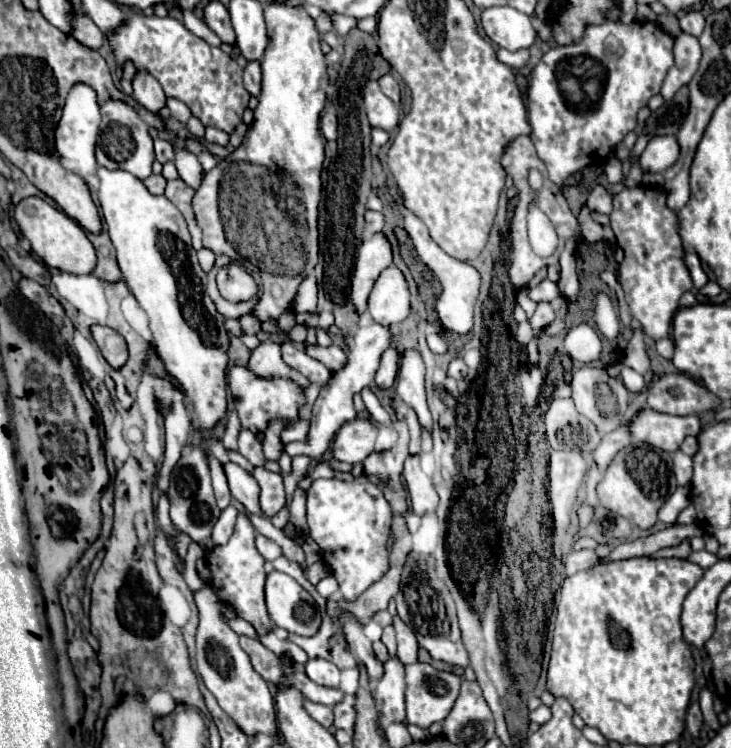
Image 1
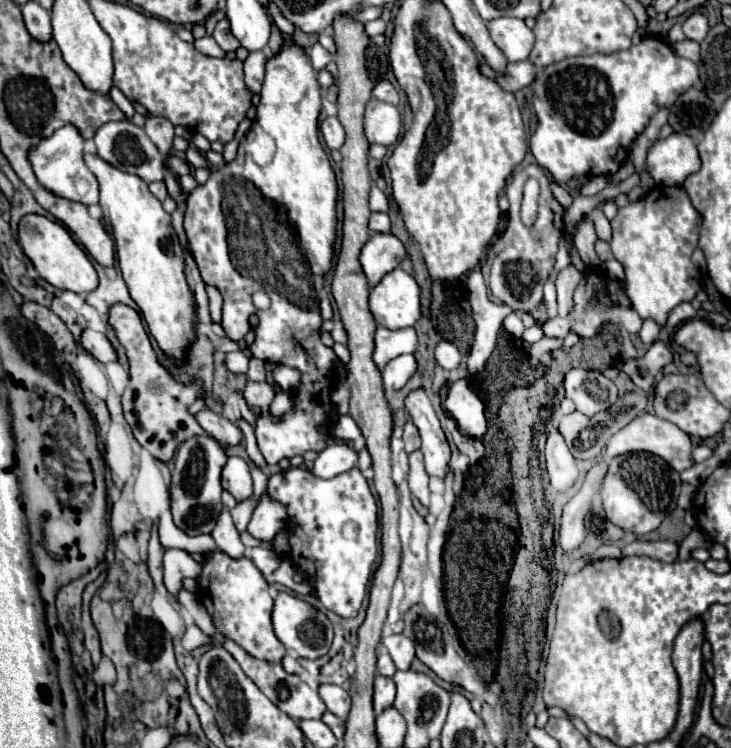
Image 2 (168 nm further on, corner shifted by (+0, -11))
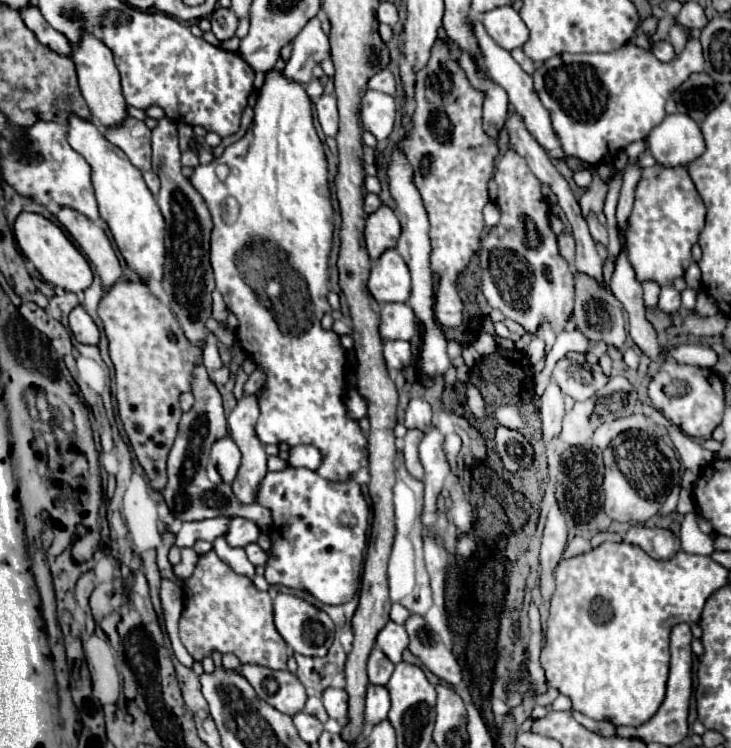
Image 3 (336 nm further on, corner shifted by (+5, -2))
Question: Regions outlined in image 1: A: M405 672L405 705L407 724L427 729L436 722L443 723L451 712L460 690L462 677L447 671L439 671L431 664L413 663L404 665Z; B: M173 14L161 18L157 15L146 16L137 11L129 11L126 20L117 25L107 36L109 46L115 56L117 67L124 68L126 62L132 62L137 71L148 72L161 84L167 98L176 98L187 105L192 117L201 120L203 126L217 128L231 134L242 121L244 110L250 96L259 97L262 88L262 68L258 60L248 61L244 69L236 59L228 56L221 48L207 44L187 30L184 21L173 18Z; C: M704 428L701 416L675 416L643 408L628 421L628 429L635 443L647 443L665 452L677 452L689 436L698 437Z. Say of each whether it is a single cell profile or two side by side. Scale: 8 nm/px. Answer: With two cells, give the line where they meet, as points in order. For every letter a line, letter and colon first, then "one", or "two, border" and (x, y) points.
A: one
B: two, border (244, 69), (241, 75), (242, 83), (252, 95)
C: one

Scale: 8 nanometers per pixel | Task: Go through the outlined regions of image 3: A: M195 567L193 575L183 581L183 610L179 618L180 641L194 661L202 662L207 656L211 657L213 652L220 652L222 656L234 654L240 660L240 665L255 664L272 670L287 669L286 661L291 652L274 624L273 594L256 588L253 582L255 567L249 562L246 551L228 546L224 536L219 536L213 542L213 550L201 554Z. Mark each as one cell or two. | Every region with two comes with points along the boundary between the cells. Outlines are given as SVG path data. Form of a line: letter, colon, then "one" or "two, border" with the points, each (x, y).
A: two, border (213, 548), (216, 555), (234, 571), (252, 579)

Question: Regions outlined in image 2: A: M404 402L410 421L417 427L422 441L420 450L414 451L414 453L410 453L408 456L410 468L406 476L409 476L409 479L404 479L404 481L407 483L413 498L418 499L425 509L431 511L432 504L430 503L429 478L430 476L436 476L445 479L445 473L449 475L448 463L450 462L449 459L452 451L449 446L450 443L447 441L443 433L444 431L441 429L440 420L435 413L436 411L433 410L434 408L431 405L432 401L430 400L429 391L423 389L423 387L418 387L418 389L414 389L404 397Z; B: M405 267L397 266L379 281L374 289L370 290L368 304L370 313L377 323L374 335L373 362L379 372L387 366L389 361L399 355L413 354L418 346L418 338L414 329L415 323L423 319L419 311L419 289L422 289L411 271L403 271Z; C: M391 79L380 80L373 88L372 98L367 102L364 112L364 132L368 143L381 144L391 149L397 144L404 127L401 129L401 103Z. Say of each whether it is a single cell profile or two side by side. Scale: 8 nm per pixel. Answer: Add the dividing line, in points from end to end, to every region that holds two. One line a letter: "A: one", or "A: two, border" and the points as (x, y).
A: two, border (420, 450), (423, 456), (425, 471), (430, 475)
B: two, border (377, 326), (384, 326), (389, 329), (404, 328), (406, 326), (413, 327)
C: two, border (372, 98), (376, 97), (398, 106)

